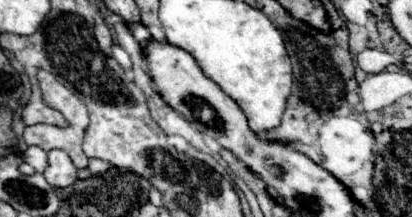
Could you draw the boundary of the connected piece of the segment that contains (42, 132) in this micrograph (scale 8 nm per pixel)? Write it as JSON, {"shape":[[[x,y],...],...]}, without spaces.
{"shape":[[[86,114],[72,116],[68,128],[58,128],[58,126],[46,126],[46,124],[36,124],[28,126],[24,130],[24,142],[28,146],[40,146],[46,152],[52,148],[64,150],[76,168],[86,168],[88,166],[88,156],[82,152],[82,136],[86,128]]]}

